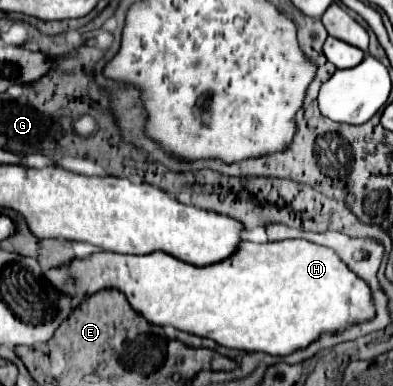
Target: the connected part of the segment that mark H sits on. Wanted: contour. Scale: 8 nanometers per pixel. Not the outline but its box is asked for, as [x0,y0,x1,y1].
[43,239,375,355]

